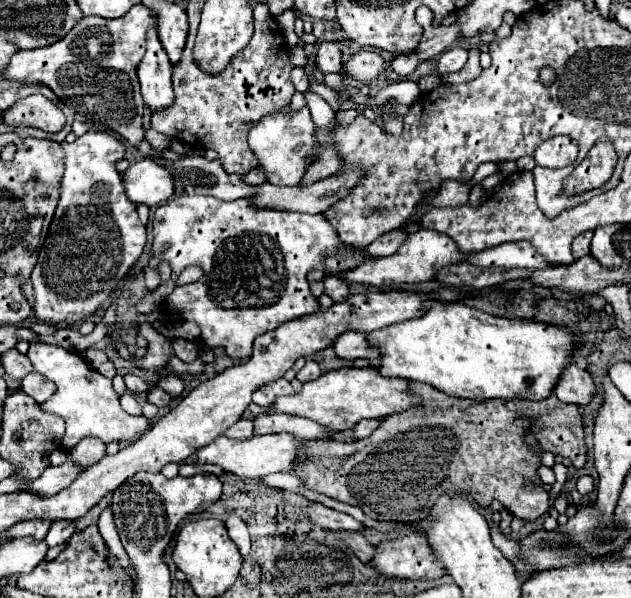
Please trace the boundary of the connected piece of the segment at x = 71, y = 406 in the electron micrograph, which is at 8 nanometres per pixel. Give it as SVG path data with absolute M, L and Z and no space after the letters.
M30 344L27 356L29 357L35 371L44 374L48 380L56 384L56 392L50 400L40 404L44 412L56 414L64 418L66 422L66 434L62 440L62 448L70 450L74 448L82 438L100 438L104 444L120 442L126 444L130 440L136 440L146 432L150 422L144 416L130 416L122 410L116 392L112 388L112 380L104 378L100 372L90 368L80 354L68 352L60 346L50 344Z

